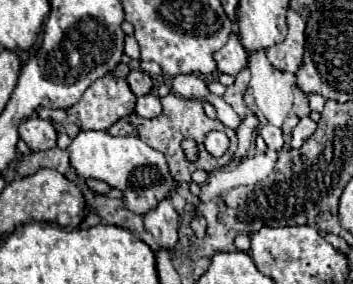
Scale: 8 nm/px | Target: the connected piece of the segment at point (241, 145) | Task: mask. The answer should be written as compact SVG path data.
M254 114L244 118L240 128L238 128L238 150L234 152L234 160L242 160L248 154L250 148L250 140L252 140L252 132L259 125L259 120Z

